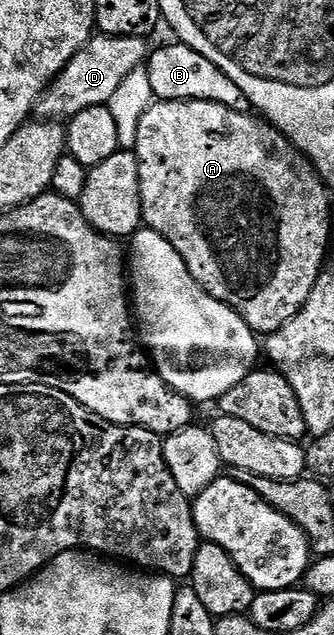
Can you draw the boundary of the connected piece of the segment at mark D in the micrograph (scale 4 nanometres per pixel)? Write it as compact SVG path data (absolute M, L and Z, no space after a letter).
M96 35L63 68L51 87L39 98L37 112L44 121L63 122L93 106L108 105L121 82L144 67L149 56L148 41L141 36Z

